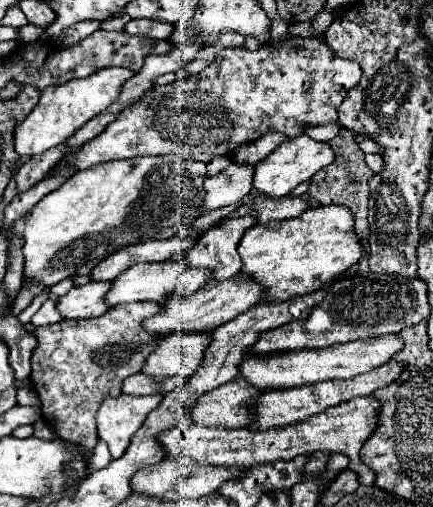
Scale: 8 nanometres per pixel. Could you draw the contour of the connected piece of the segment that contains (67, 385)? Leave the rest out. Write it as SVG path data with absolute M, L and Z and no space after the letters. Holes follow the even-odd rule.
M158 302L118 304L106 314L90 320L62 320L38 326L36 348L32 352L30 384L42 402L42 416L68 442L78 444L84 456L90 456L98 444L96 410L106 396L118 396L122 380L136 374L142 360L154 348L156 336L140 332L140 322L160 312ZM106 348L106 358L98 358Z

